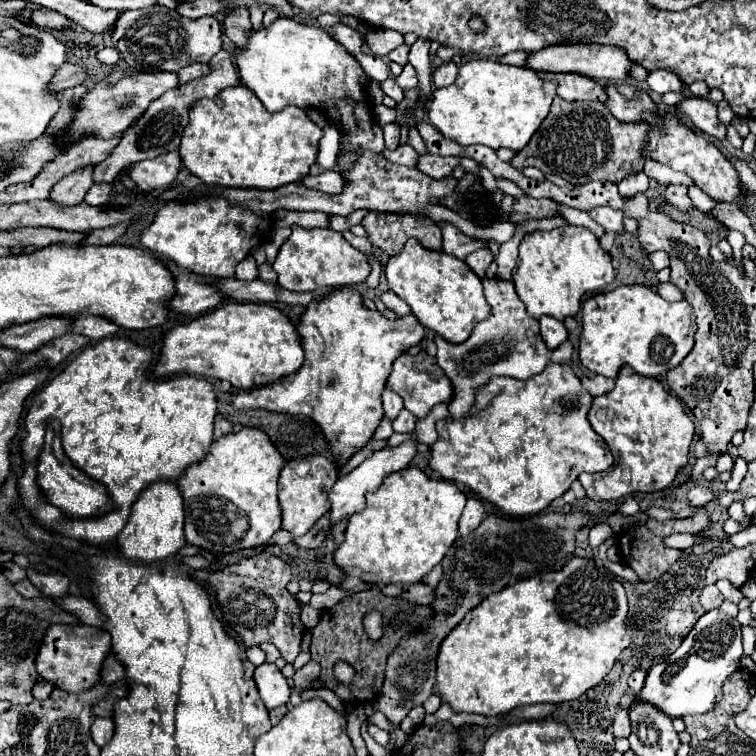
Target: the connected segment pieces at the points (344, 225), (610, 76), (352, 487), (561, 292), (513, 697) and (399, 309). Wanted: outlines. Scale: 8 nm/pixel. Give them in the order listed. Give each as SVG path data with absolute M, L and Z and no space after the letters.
M355 210L355 212L349 214L349 216L331 216L331 228L337 230L337 232L349 230L351 226L359 224L365 214L367 214L367 210Z
M553 44L547 48L541 48L537 52L527 54L525 66L535 70L535 72L575 72L589 76L593 80L627 80L629 78L629 68L631 60L619 52L619 48L607 48L601 44Z
M405 440L405 442L401 442L399 446L393 446L393 448L385 446L383 450L373 452L373 456L369 456L361 466L357 466L349 474L341 476L329 492L329 502L331 502L331 510L329 510L329 522L331 524L329 524L329 528L333 528L343 518L349 518L349 516L361 512L365 508L365 492L375 492L375 488L379 490L379 486L381 486L381 482L387 474L407 468L409 462L413 460L415 452L417 452L417 440Z
M559 226L553 230L535 230L523 236L519 246L513 284L519 298L525 302L529 316L551 316L565 320L581 308L581 298L587 292L601 290L615 278L611 256L601 248L597 236L583 226Z
M571 558L561 570L537 574L530 578L523 578L515 584L507 585L497 594L489 594L479 606L475 606L461 622L459 626L443 640L439 656L437 656L437 690L443 702L451 704L455 712L473 712L473 714L483 714L483 716L501 716L511 712L515 706L531 706L531 704L561 704L579 698L587 690L595 688L613 668L617 656L631 646L631 636L627 632L625 620L627 620L627 596L621 580L607 570L605 566L597 566L595 560L591 558Z
M383 292L381 294L381 300L383 300L383 304L389 308L389 310L393 310L397 316L407 316L407 314L411 314L411 308L395 294L395 292Z

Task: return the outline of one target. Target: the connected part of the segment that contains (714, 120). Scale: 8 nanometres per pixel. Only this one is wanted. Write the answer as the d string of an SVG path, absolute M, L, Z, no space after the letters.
M685 98L679 106L679 112L687 116L703 134L713 136L717 140L723 140L727 134L727 126L719 122L717 108L707 98Z

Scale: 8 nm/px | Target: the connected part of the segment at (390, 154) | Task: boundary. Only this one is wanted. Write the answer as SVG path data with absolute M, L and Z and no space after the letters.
M409 142L401 144L397 150L385 150L383 154L385 154L387 160L391 160L391 162L395 162L395 164L409 166L409 168L413 168L413 166L417 164L417 158L419 158L419 154L415 152L415 148L413 148Z

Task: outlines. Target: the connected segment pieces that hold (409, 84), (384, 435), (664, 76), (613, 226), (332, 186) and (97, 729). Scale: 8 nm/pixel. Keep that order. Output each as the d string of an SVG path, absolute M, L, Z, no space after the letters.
M405 64L403 72L399 74L399 78L395 78L395 82L397 82L403 90L417 88L417 74L415 74L415 68L413 68L411 64Z
M383 418L378 429L375 431L375 434L372 436L372 440L387 440L392 434L394 430L392 428L392 423L390 420Z
M653 70L653 72L649 72L647 74L647 86L657 94L681 92L683 90L683 82L669 70Z
M591 208L587 212L597 224L601 224L607 232L623 232L623 212L615 212L613 208Z
M337 170L321 172L321 174L309 174L301 180L303 186L325 192L325 194L339 194L345 188L345 180Z
M95 718L91 724L91 738L97 746L103 746L111 740L113 734L113 720L111 718Z

